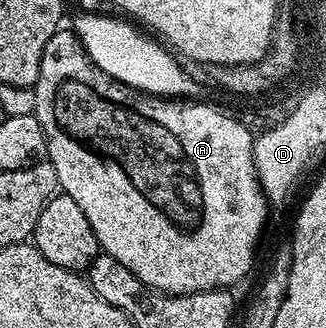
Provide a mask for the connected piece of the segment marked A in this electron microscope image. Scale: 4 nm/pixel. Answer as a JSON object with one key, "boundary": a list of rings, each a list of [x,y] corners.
{"boundary":[[[59,28],[44,44],[44,52],[40,60],[38,79],[32,87],[34,107],[32,113],[42,126],[46,137],[46,153],[49,162],[56,168],[58,185],[61,193],[72,196],[77,206],[88,216],[88,224],[92,224],[92,232],[96,232],[101,253],[116,256],[128,272],[135,274],[145,286],[151,286],[162,294],[195,294],[205,290],[230,288],[250,270],[254,262],[254,249],[257,248],[268,212],[268,200],[258,182],[258,173],[254,167],[255,135],[250,133],[244,123],[237,117],[225,114],[214,106],[177,106],[174,100],[158,100],[154,106],[143,106],[141,102],[119,93],[118,86],[107,81],[104,73],[86,54],[84,44],[70,28]]]}

